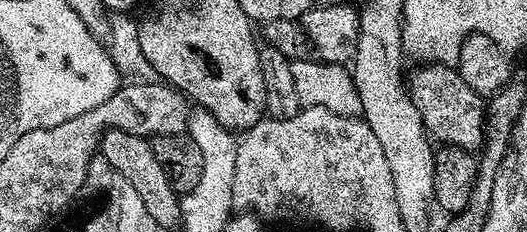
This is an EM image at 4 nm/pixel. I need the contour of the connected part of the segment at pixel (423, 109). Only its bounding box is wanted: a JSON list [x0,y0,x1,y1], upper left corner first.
[408,63,486,153]

